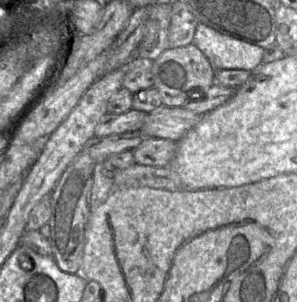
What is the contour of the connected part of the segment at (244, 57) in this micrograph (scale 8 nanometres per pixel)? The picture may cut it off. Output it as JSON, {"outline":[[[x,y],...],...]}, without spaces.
{"outline":[[[198,23],[195,30],[193,44],[205,55],[212,69],[220,71],[223,69],[238,69],[252,71],[262,64],[264,49],[262,47],[241,41],[239,39],[223,35],[216,30]]]}

